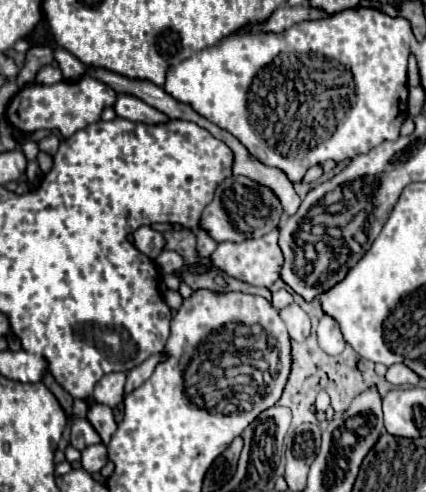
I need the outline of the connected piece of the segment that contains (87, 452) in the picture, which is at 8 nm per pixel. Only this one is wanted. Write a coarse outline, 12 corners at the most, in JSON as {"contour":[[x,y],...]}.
{"contour":[[105,444],[87,446],[81,464],[87,472],[99,472],[109,458]]}

